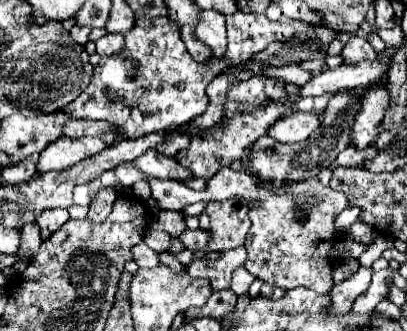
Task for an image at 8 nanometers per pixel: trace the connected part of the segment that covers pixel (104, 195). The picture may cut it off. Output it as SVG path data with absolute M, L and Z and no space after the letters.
M100 188L90 194L90 206L88 206L88 220L90 222L102 222L110 210L112 202L116 200L118 192L114 188Z

